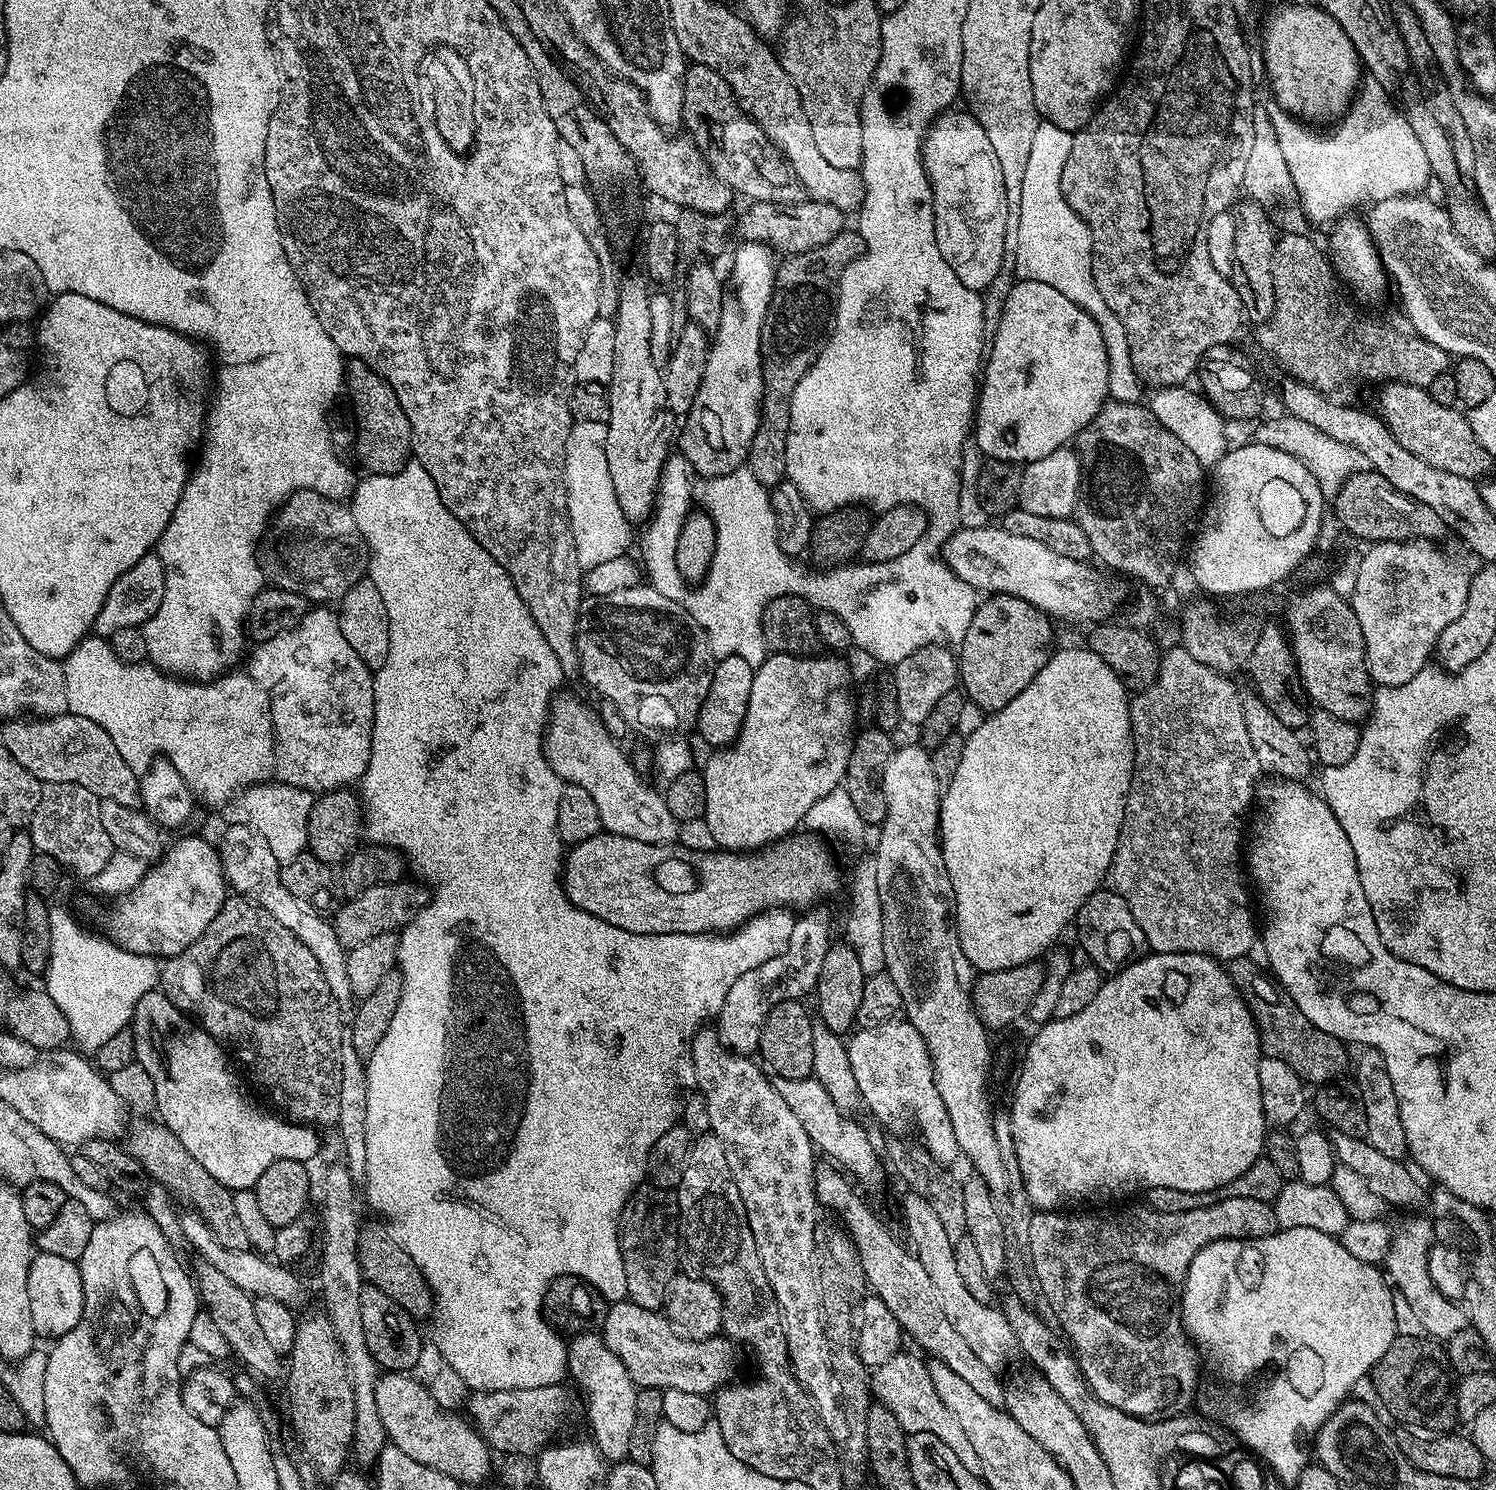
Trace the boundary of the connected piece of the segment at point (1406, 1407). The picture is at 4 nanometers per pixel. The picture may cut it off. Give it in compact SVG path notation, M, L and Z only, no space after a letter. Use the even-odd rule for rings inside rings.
M1397 1335L1390 1350L1386 1350L1386 1354L1382 1354L1380 1361L1372 1367L1370 1379L1380 1399L1379 1407L1385 1408L1400 1426L1407 1426L1424 1434L1448 1434L1458 1424L1457 1381L1454 1379L1445 1345L1427 1335L1419 1335Z

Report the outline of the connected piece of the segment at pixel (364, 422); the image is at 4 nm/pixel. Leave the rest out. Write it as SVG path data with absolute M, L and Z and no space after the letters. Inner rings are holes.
M349 359L344 370L344 384L356 422L354 448L359 464L371 476L400 473L411 459L412 427L401 403L386 380L360 359Z

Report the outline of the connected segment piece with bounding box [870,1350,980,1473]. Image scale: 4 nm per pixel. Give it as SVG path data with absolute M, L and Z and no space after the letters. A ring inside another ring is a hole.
M907 1350L897 1352L894 1358L890 1358L890 1362L882 1362L882 1366L878 1366L871 1373L870 1391L875 1403L881 1404L890 1414L894 1414L894 1418L898 1418L905 1433L934 1434L934 1438L946 1442L946 1446L954 1450L958 1462L962 1462L966 1470L979 1473L978 1454L974 1454L974 1446L970 1446L970 1438L966 1438L958 1418L954 1418L946 1402L938 1398L938 1390L934 1390L934 1384L928 1373L928 1364L925 1361L911 1356Z

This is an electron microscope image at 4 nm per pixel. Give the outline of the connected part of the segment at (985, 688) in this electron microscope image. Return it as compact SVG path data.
M992 594L981 599L974 618L970 618L966 638L958 645L958 680L965 697L971 703L973 700L984 714L1002 710L1014 702L1054 651L1051 623L1039 608L1017 596Z

